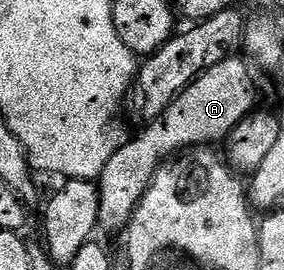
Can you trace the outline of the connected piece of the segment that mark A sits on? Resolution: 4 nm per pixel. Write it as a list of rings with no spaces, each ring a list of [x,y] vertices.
[[[238,57],[225,58],[220,60],[220,64],[208,68],[187,90],[183,90],[174,99],[173,104],[161,116],[142,128],[146,130],[123,142],[121,148],[112,156],[112,160],[104,164],[104,172],[96,179],[100,196],[99,227],[126,227],[138,206],[138,201],[144,196],[162,163],[169,162],[179,152],[191,148],[225,143],[236,124],[240,124],[240,120],[254,113],[259,105],[258,82],[250,71],[251,63],[246,63]]]

